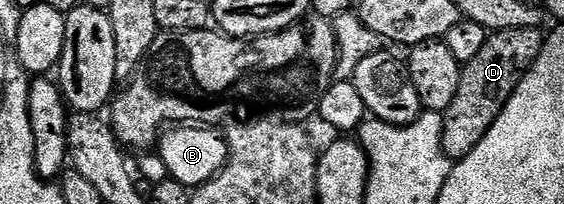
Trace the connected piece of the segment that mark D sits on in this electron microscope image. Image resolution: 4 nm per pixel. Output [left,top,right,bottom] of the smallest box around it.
[442,28,544,160]

